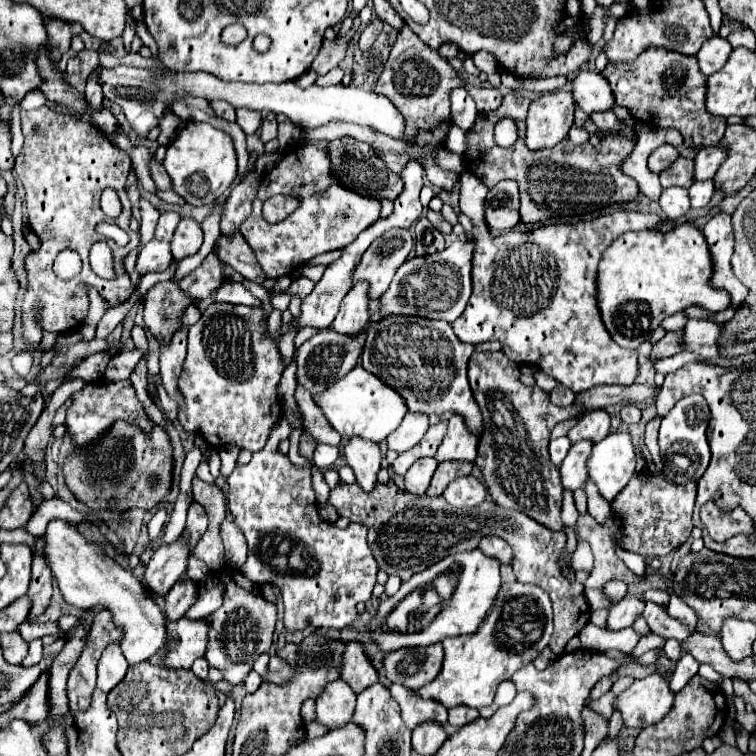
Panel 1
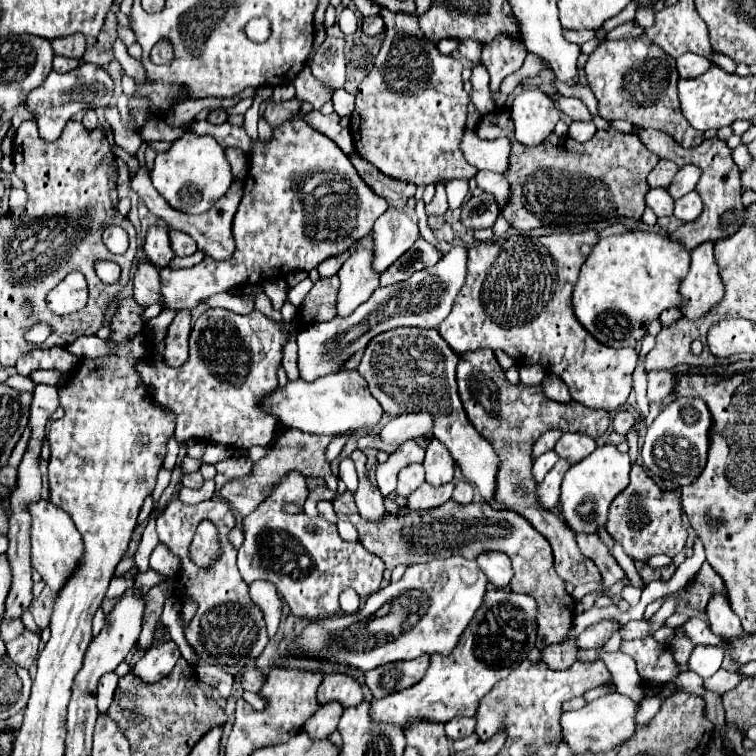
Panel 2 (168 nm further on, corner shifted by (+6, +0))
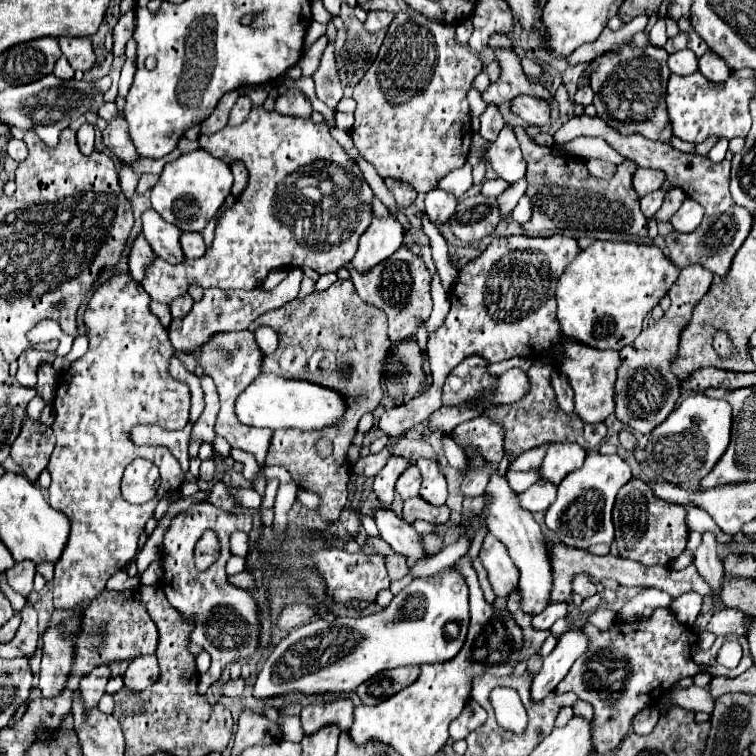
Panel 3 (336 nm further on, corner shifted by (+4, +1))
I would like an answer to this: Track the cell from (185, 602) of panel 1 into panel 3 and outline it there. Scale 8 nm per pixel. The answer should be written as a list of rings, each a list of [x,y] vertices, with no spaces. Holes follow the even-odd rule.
[[[104,592],[102,598],[96,598],[92,606],[88,606],[82,630],[76,640],[76,658],[72,664],[72,676],[80,678],[88,674],[92,668],[102,666],[114,660],[132,660],[136,656],[154,654],[158,644],[158,630],[152,618],[148,616],[144,604],[140,602],[138,592]]]

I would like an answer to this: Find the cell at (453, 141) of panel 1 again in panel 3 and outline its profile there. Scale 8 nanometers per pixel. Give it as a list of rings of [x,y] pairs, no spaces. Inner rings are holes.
[[[504,126],[500,136],[492,142],[476,134],[472,138],[472,150],[468,156],[468,164],[470,166],[486,164],[488,168],[496,172],[498,178],[510,184],[524,178],[524,172],[526,172],[526,162],[520,154],[518,140],[510,126]]]

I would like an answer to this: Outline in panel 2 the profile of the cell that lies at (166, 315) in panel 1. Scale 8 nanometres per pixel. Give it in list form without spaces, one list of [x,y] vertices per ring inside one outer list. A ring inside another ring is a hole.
[[[144,259],[138,265],[138,271],[134,275],[134,299],[140,305],[162,303],[162,297],[160,297],[160,275],[158,275],[158,269],[148,259]]]

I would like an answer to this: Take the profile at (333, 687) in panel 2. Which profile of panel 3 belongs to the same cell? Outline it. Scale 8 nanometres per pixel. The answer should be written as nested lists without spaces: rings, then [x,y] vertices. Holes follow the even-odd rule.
[[[338,698],[334,702],[308,704],[300,714],[304,734],[310,734],[326,724],[336,724],[340,730],[348,730],[354,722],[354,702],[350,698]]]

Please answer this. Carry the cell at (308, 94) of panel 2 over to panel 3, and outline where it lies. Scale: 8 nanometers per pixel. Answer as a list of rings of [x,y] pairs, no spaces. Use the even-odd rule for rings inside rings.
[[[334,127],[330,129],[330,133],[332,137],[342,146],[342,148],[344,148],[345,152],[350,156],[352,160],[361,158],[348,132]]]

